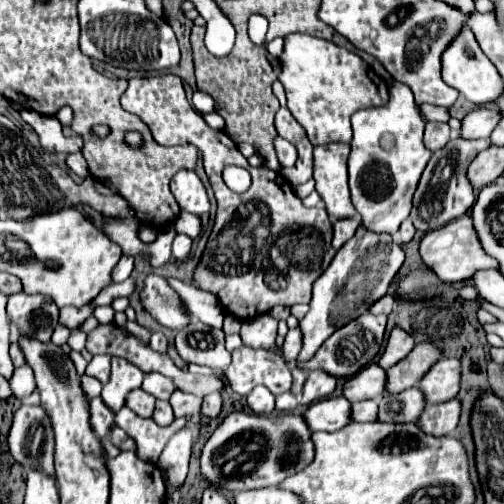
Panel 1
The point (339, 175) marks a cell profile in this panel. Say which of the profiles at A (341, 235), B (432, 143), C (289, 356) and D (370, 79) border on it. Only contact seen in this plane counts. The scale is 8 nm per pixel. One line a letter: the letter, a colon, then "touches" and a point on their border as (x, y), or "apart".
A: touches (345, 217)
B: apart
C: apart
D: touches (332, 142)

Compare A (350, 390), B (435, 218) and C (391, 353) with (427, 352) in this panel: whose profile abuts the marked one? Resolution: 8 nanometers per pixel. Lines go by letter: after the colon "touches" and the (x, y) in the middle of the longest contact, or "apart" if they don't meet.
A: touches (384, 381)
B: apart
C: touches (401, 359)

